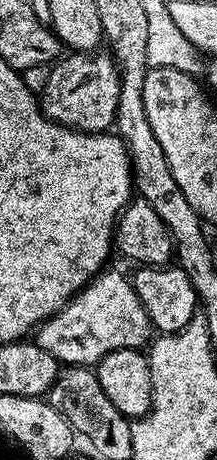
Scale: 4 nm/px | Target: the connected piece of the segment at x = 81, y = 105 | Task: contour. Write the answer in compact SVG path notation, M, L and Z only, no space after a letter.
M71 52L60 57L51 66L49 80L45 80L45 88L38 95L39 105L43 108L43 115L53 122L59 122L62 126L68 126L70 130L83 130L87 134L101 134L110 131L115 124L117 112L117 100L121 96L120 69L116 59L110 53L100 52Z

